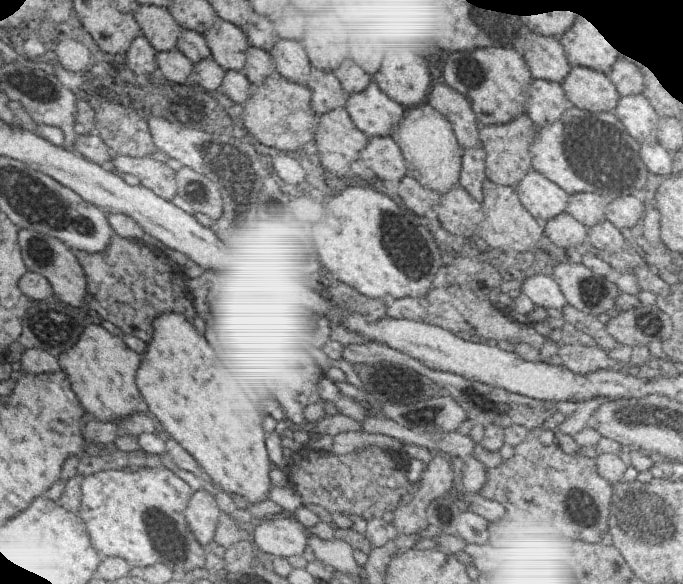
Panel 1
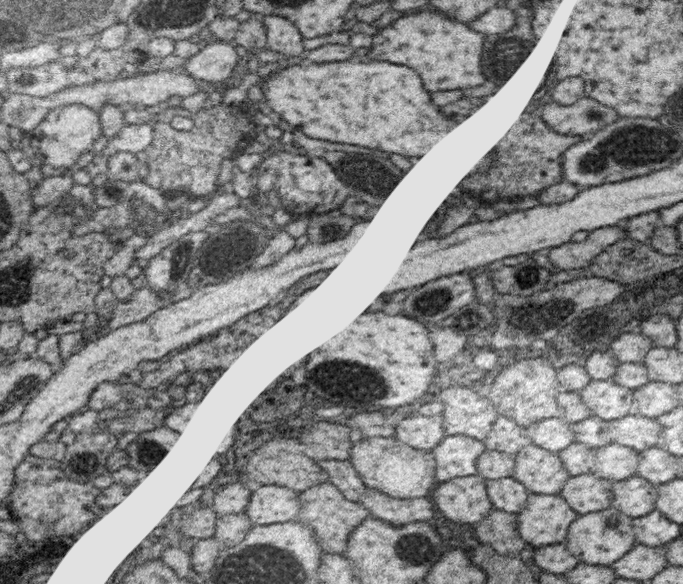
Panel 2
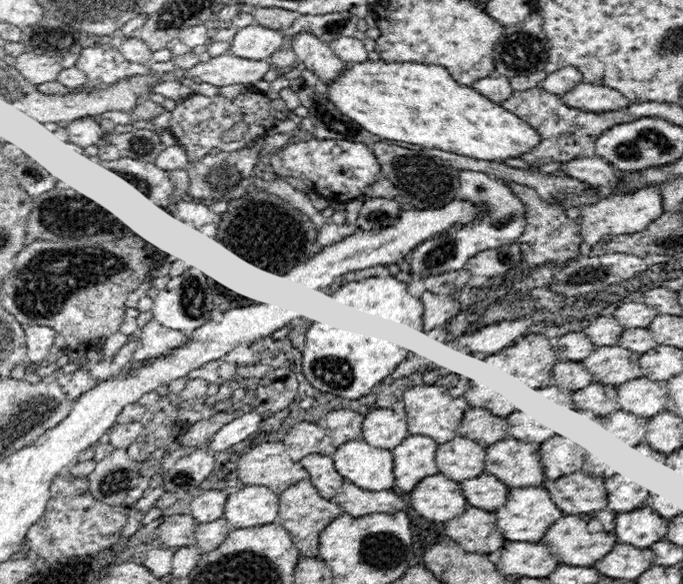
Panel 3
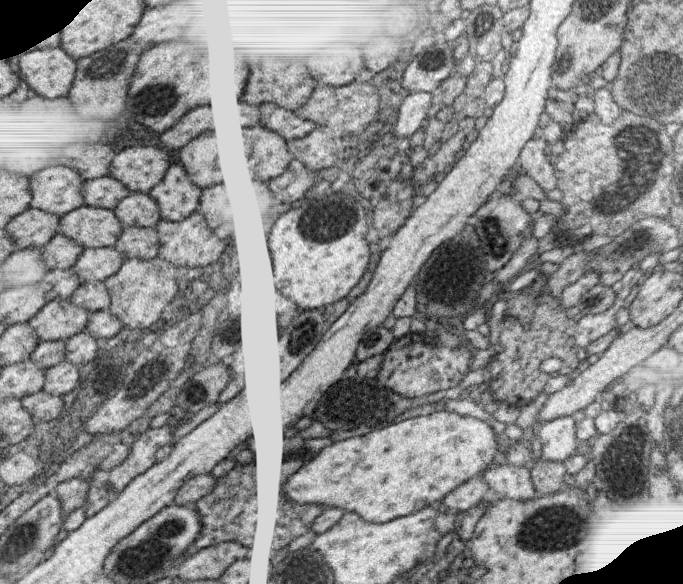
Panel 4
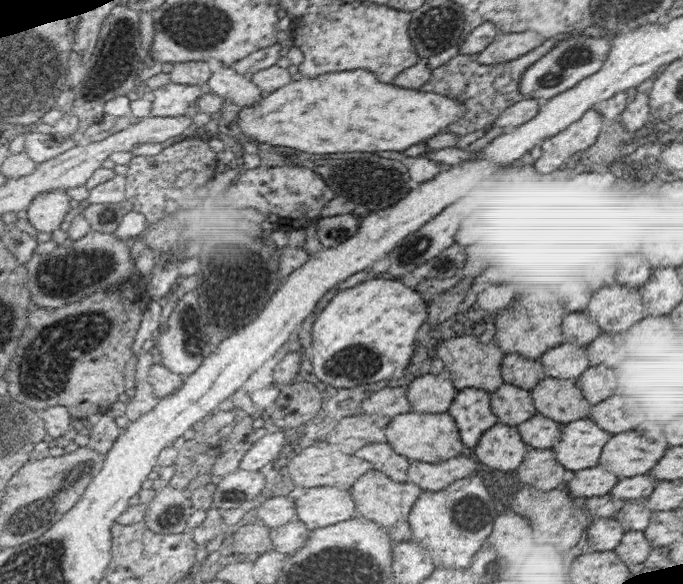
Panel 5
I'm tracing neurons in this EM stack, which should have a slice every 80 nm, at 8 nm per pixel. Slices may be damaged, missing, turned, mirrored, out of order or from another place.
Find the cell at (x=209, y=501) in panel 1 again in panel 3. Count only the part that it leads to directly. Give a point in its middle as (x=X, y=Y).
(x=313, y=53)

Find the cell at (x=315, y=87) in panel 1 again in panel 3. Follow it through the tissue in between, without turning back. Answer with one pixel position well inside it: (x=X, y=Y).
(x=477, y=423)

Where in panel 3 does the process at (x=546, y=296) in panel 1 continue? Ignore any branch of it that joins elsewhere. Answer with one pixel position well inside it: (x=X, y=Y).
(x=234, y=433)

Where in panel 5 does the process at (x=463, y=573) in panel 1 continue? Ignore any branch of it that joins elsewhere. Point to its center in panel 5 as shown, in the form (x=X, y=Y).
(x=48, y=211)

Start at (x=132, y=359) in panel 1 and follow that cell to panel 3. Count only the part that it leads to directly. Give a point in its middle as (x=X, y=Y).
(x=420, y=23)

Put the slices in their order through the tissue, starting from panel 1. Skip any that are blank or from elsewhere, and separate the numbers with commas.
1, 2, 4, 5, 3

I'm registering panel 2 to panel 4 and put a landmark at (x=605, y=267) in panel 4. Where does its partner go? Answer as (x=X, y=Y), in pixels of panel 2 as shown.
(x=104, y=194)

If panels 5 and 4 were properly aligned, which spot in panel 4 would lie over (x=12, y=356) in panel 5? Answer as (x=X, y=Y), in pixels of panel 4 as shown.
(x=673, y=165)

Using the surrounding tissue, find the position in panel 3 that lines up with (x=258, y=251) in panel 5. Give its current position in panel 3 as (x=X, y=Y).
(x=294, y=218)

